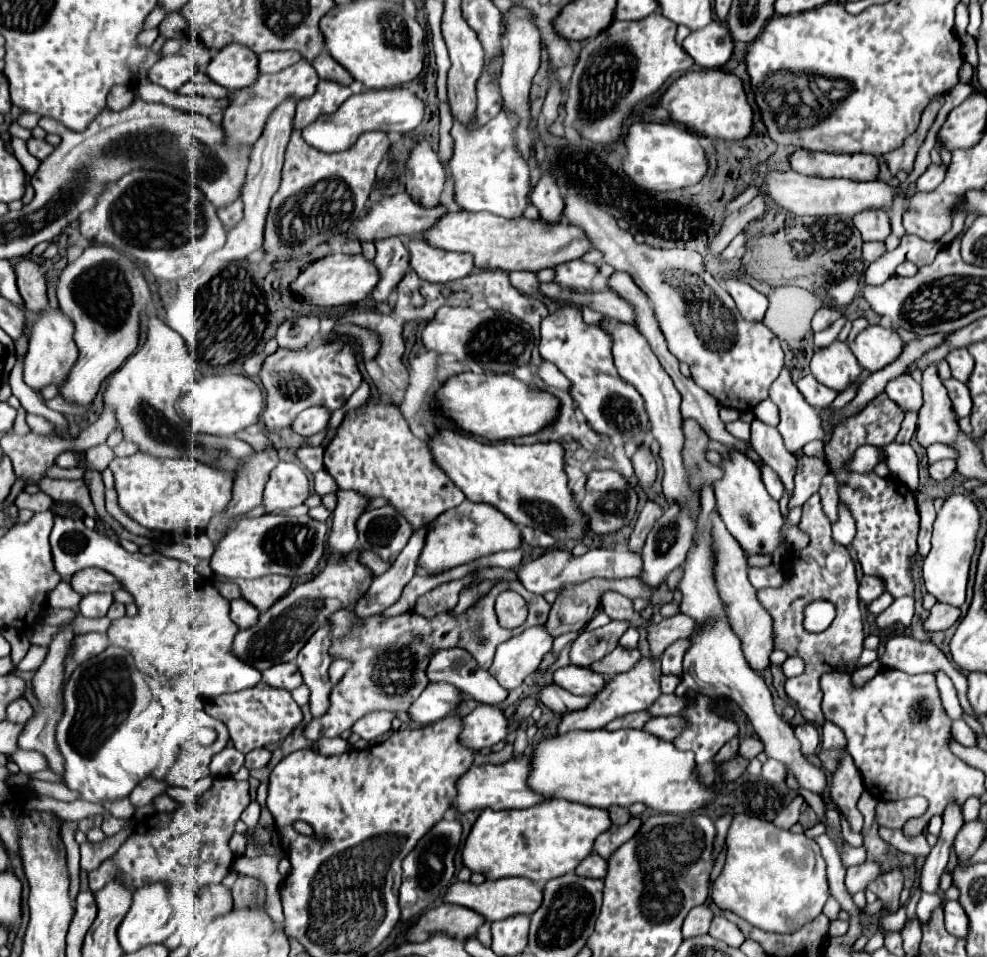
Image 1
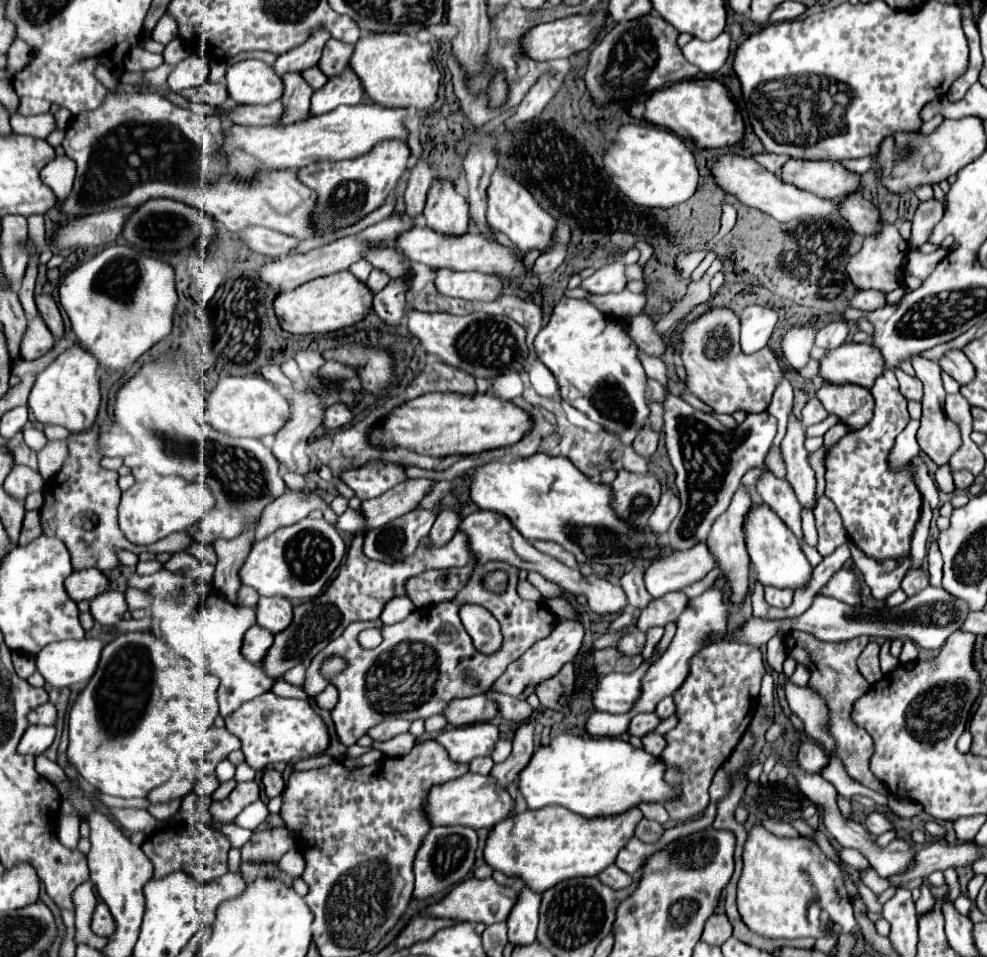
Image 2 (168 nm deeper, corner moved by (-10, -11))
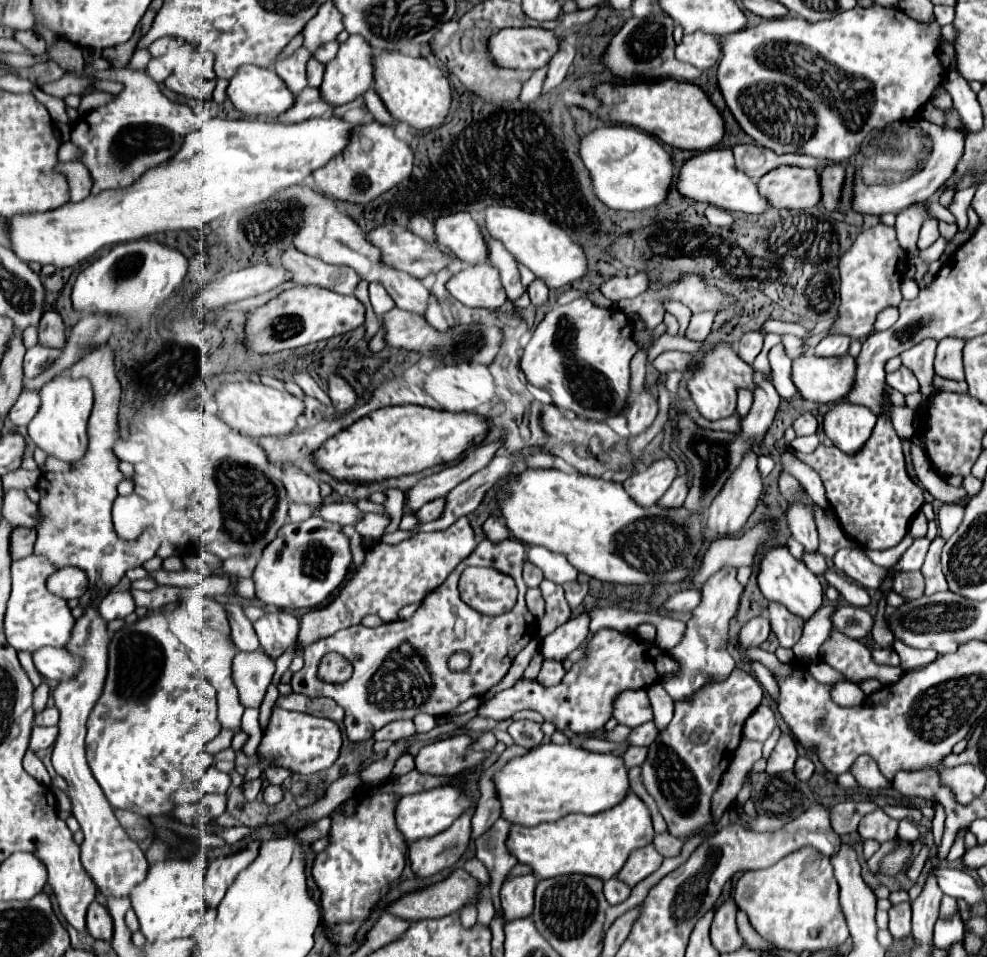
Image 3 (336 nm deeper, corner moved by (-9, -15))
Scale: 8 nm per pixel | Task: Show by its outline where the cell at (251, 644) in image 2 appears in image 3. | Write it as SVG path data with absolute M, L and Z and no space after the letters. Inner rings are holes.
M262 649L238 651L232 663L232 671L242 705L260 707L274 675L274 659L270 659L270 655L266 655Z

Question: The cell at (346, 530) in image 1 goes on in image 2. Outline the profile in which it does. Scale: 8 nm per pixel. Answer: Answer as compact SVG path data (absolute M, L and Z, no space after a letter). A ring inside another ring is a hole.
M407 479L395 485L391 491L383 493L381 497L363 501L361 513L367 519L367 529L377 529L387 525L391 519L413 511L421 499L433 489L435 481L431 479Z

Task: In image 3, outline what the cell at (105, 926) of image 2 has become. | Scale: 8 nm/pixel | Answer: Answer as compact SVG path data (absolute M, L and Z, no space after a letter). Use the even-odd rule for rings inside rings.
M92 903L88 907L88 915L86 915L86 927L88 933L94 939L102 939L102 941L112 941L112 933L114 933L114 925L112 925L112 917L108 913L108 909L100 903Z

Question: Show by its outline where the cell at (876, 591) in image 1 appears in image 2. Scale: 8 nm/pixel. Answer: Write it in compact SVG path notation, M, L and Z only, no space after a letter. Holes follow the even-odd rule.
M849 543L849 549L857 569L863 573L865 583L871 587L871 593L875 599L887 599L893 591L897 591L901 585L901 579L911 567L911 555L907 555L907 559L879 561L863 555L853 543Z

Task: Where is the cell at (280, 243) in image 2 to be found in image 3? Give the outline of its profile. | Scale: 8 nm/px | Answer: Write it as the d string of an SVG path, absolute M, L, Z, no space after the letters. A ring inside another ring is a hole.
M288 247L282 253L282 263L294 271L294 277L302 285L322 285L326 289L334 289L342 295L352 295L354 287L358 285L360 277L354 273L352 267L334 267L314 259L296 247Z

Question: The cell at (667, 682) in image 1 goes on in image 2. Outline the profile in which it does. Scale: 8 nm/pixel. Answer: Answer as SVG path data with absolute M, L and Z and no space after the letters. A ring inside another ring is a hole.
M665 697L665 699L661 699L661 701L657 703L657 707L655 707L655 713L659 715L659 719L661 719L661 721L665 721L667 717L671 717L671 715L675 713L673 697Z

